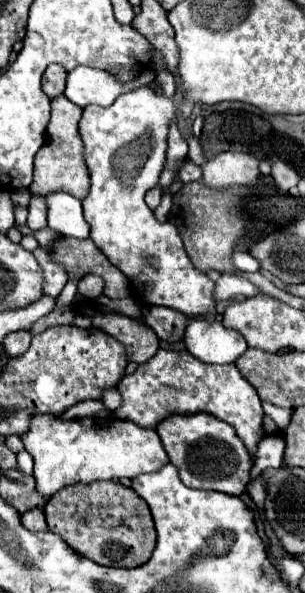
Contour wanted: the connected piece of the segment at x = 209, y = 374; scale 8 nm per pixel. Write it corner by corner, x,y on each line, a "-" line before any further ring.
158,349
158,353
144,365
138,365
134,373
118,381
118,391
124,399
122,407
114,411
116,417
134,421
140,427
154,429
162,419
172,413
206,412
232,425
246,449
254,455
262,429
262,405
256,389
242,377
234,363
230,365
208,365
192,357
186,349

